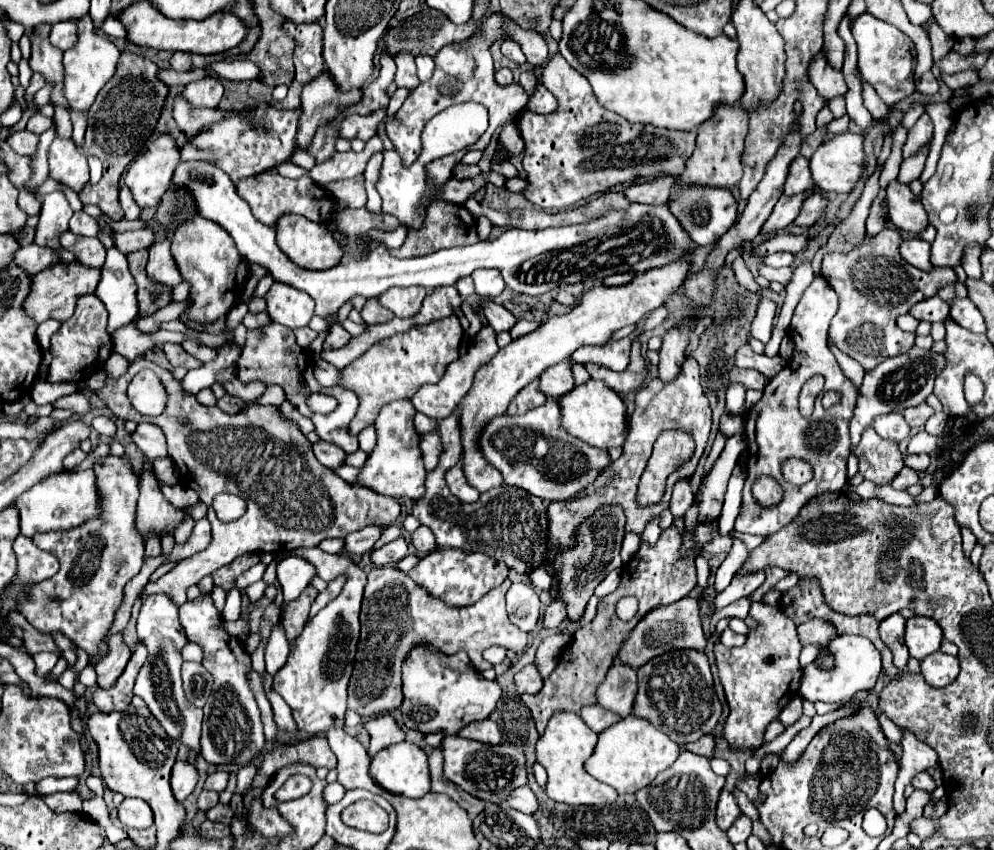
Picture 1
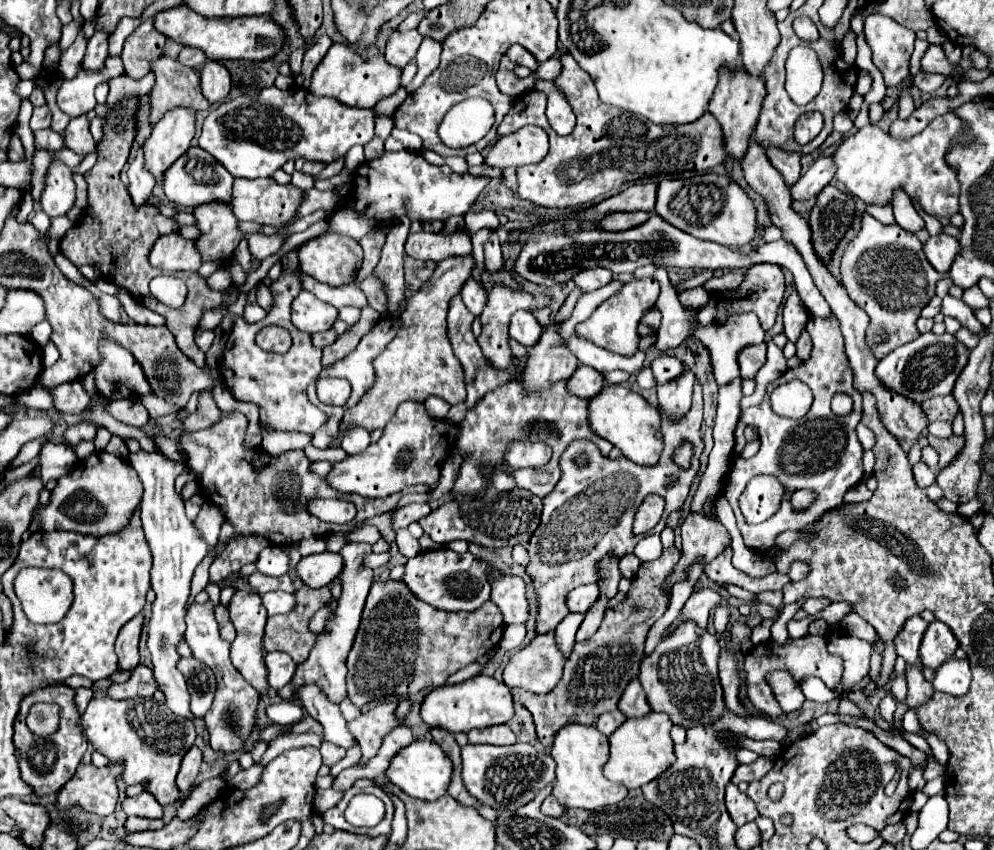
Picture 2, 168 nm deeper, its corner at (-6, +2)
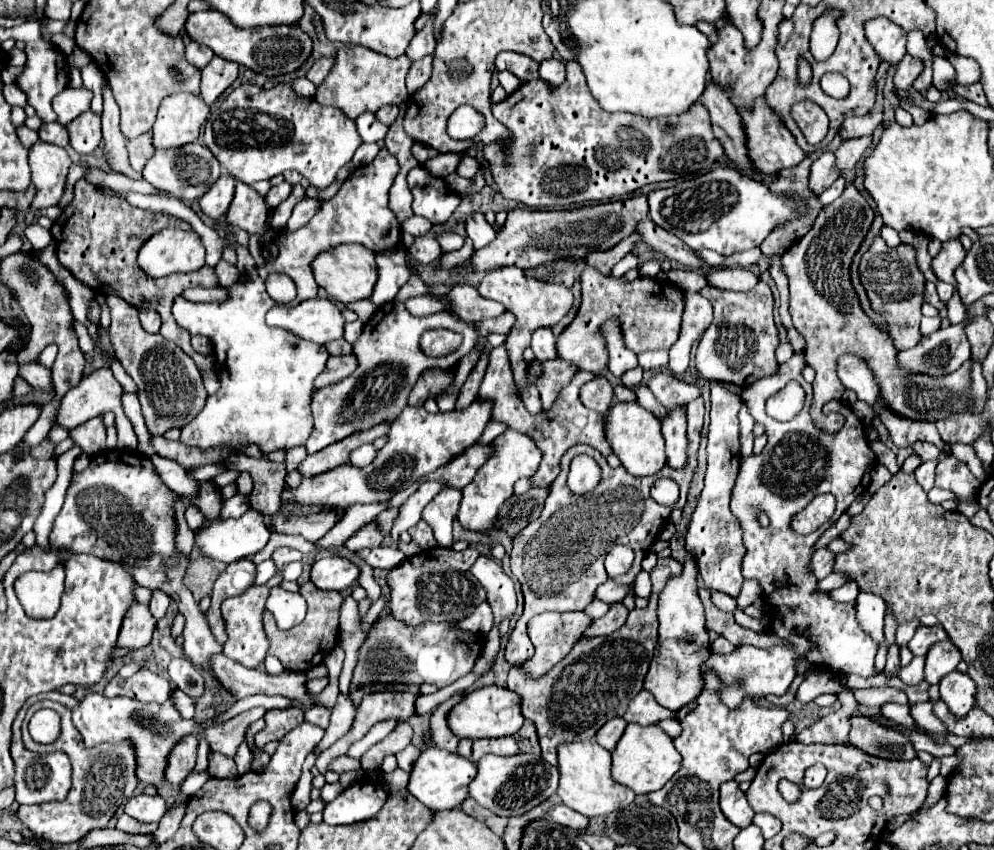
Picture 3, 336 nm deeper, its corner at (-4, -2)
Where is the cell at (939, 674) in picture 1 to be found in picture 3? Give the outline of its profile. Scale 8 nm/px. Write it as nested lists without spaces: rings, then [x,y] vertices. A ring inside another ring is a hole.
[[[954,670],[940,680],[940,698],[956,718],[964,718],[974,708],[976,684],[968,674]]]

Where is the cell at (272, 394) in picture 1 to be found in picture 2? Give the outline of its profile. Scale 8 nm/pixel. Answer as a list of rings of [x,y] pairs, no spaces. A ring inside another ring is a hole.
[[[154,395],[143,396],[140,398],[140,402],[153,419],[178,413],[178,407],[175,404],[166,402],[164,399]]]

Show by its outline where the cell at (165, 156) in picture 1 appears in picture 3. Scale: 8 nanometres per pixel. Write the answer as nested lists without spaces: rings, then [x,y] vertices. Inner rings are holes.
[[[174,94],[162,100],[154,124],[154,148],[180,148],[194,142],[210,106],[196,94]]]

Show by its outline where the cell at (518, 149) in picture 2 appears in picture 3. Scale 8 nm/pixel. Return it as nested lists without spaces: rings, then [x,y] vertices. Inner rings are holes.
[[[462,154],[460,164],[458,164],[458,168],[456,168],[456,174],[462,176],[462,178],[472,178],[478,170],[480,170],[478,160],[472,158],[472,156],[468,156],[468,154]]]

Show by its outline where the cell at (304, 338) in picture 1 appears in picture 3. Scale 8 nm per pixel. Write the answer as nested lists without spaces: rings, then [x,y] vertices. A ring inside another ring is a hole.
[[[334,340],[330,344],[326,344],[326,350],[336,356],[336,354],[352,354],[352,344],[346,340]]]

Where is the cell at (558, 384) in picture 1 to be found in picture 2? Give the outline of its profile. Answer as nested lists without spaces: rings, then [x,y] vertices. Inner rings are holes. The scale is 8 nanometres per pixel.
[[[578,366],[574,374],[566,380],[568,392],[572,392],[578,398],[592,398],[596,392],[600,392],[602,386],[602,374],[590,366]]]

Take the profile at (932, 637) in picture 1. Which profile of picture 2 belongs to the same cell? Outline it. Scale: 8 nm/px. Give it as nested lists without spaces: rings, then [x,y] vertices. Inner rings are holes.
[[[934,620],[924,632],[924,638],[920,644],[920,660],[924,666],[936,670],[938,664],[954,656],[956,648],[958,648],[958,640],[952,634],[952,630],[946,624]]]

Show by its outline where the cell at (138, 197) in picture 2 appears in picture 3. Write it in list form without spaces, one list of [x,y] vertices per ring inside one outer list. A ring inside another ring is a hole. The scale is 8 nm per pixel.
[[[146,132],[134,140],[128,140],[128,152],[130,152],[130,164],[134,170],[142,170],[144,164],[152,158],[154,146],[152,146],[152,134]]]

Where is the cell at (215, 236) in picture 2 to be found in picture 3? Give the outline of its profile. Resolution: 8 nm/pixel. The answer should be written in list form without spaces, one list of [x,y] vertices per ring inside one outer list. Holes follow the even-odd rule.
[[[222,174],[212,186],[210,190],[206,192],[206,196],[200,198],[200,208],[206,216],[210,218],[218,218],[222,214],[226,214],[228,206],[230,206],[230,200],[234,196],[234,186],[236,186],[236,180],[234,176],[230,174]]]

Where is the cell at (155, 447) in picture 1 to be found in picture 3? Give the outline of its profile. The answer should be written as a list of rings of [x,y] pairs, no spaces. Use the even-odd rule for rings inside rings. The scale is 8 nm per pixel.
[[[250,508],[238,520],[224,520],[196,532],[196,546],[222,562],[254,558],[270,540],[260,512]]]

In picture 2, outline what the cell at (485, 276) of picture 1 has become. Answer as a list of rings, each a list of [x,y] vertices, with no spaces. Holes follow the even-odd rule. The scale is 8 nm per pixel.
[[[496,234],[490,236],[490,240],[484,246],[484,254],[486,254],[486,272],[488,274],[496,274],[502,270],[504,262],[502,262],[502,250],[500,250],[500,240]]]

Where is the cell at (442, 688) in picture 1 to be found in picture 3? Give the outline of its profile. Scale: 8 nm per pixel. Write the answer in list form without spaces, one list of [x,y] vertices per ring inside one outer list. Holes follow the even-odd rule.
[[[484,686],[474,692],[468,692],[460,704],[456,704],[448,716],[450,730],[458,738],[502,738],[502,736],[512,736],[516,734],[522,724],[522,702],[520,696],[508,688],[498,688],[498,686]]]

